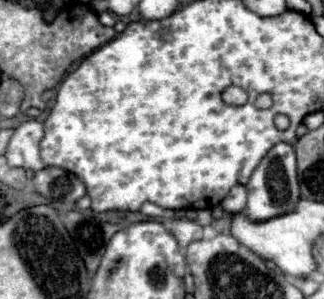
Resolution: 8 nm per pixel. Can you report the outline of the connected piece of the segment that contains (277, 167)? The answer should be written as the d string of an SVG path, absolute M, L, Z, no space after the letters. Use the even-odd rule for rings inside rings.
M278 142L274 148L270 148L268 154L262 158L262 162L252 172L246 188L248 188L246 214L252 220L268 220L268 218L290 212L294 208L294 204L300 200L300 190L298 190L298 180L296 180L294 146L288 142Z

